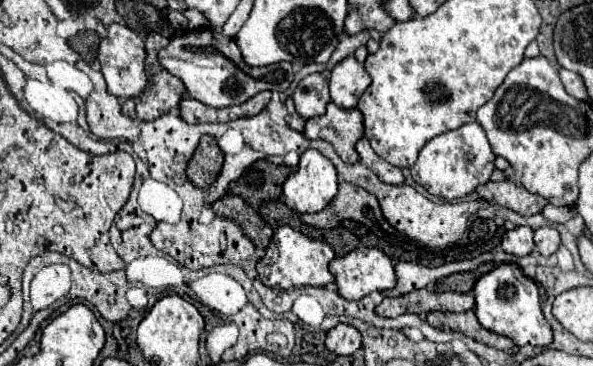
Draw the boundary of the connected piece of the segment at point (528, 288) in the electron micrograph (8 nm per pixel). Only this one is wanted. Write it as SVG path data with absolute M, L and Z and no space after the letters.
M504 263L492 269L490 273L482 275L474 285L474 297L476 297L474 311L484 329L510 337L518 347L524 345L548 347L552 343L552 327L542 315L538 287L534 279L526 277L518 265Z

